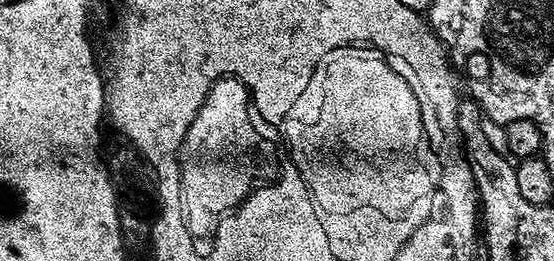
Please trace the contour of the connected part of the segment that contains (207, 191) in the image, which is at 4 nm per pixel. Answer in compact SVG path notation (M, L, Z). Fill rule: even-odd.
M234 77L217 79L209 89L201 109L196 111L195 120L187 127L183 148L179 151L181 213L185 229L195 240L206 240L211 234L211 226L215 224L216 216L234 211L247 194L260 186L261 181L272 178L271 166L275 163L275 147L259 132L258 126L260 127L260 124L253 114L253 103L248 96L246 85Z

